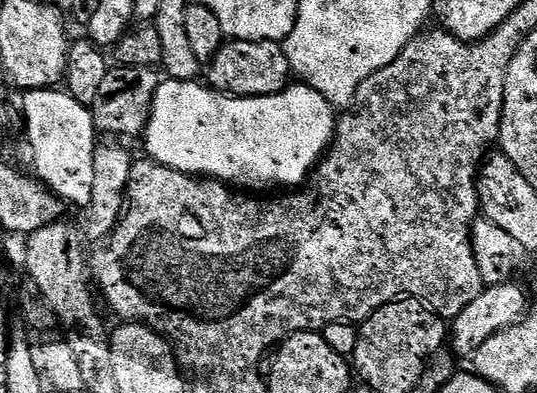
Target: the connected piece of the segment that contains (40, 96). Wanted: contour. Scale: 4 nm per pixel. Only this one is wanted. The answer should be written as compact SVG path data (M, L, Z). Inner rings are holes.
M62 88L28 90L23 93L22 98L28 122L28 136L38 168L37 177L52 188L58 198L88 208L95 190L98 151L95 113Z

